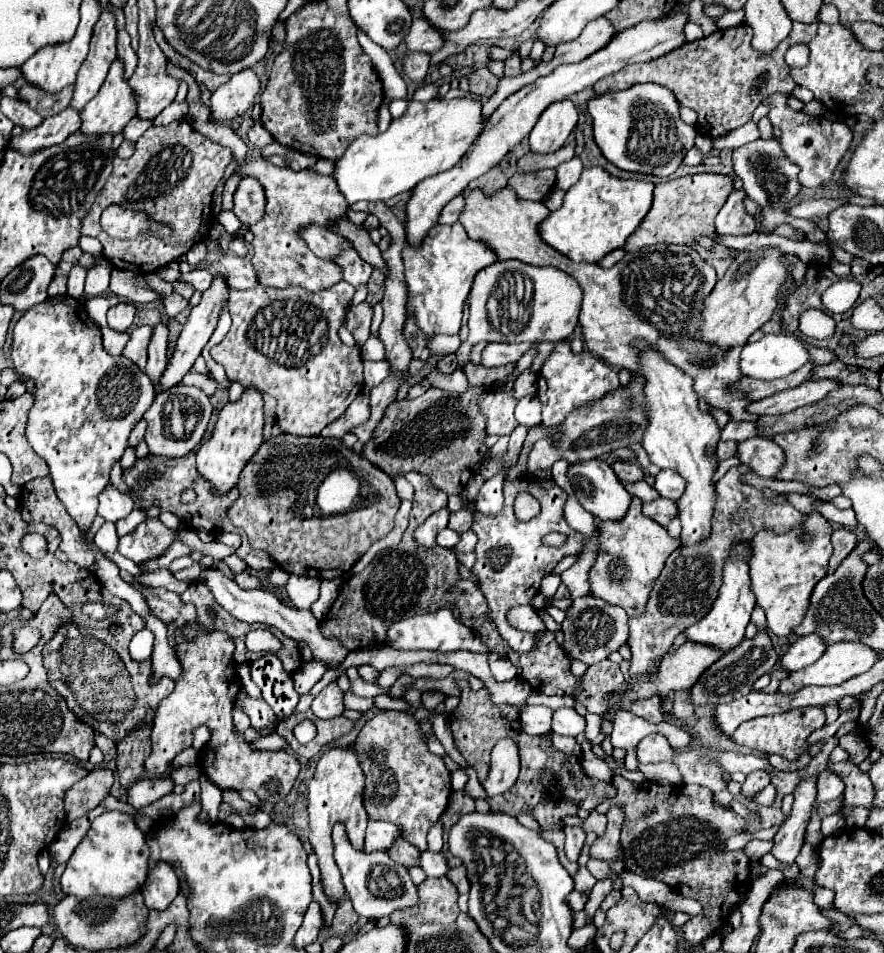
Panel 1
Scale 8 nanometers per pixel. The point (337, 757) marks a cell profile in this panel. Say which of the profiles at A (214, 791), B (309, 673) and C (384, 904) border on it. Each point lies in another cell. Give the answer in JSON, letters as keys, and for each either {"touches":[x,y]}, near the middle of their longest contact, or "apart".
{"A":"apart","B":"apart","C":{"touches":[334,856]}}

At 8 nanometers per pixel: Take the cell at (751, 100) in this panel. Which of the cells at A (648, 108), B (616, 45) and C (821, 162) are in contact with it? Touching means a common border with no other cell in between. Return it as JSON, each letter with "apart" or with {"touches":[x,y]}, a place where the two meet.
{"A":{"touches":[645,82]},"B":{"touches":[638,61]},"C":{"touches":[776,93]}}

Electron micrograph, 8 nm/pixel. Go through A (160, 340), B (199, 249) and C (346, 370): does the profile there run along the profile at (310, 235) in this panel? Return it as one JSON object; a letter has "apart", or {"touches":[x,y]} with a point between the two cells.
{"A":"apart","B":"apart","C":"apart"}

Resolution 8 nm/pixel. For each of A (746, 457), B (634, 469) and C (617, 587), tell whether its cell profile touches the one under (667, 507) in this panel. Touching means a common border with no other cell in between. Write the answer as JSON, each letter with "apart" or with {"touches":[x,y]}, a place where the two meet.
{"A":"apart","B":"apart","C":{"touches":[650,517]}}

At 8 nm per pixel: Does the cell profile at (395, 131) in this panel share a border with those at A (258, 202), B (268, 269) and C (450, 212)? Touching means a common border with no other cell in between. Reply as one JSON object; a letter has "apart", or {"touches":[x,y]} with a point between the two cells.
{"A":"apart","B":{"touches":[339,191]},"C":"apart"}

